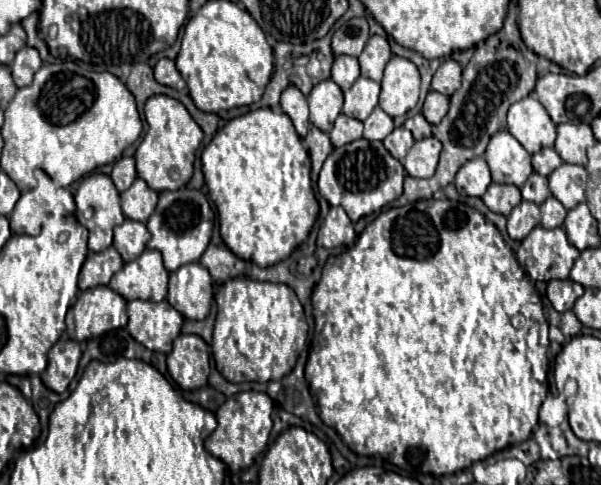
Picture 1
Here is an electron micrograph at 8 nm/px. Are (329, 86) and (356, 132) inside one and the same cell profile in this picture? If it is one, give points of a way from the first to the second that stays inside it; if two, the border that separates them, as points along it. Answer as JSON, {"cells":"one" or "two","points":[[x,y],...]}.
{"cells":"two","points":[[329,133],[333,129],[334,123],[336,122],[336,119],[339,117],[339,114],[342,112]]}

